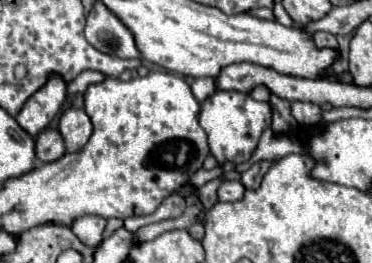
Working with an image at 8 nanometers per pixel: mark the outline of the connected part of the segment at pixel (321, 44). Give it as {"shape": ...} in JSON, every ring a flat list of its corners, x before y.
{"shape":[[315,32,313,42,317,44,317,48,333,48,333,50,337,50,337,48,339,48,339,44,337,44,335,36,333,36,333,34,329,34,329,32]]}

